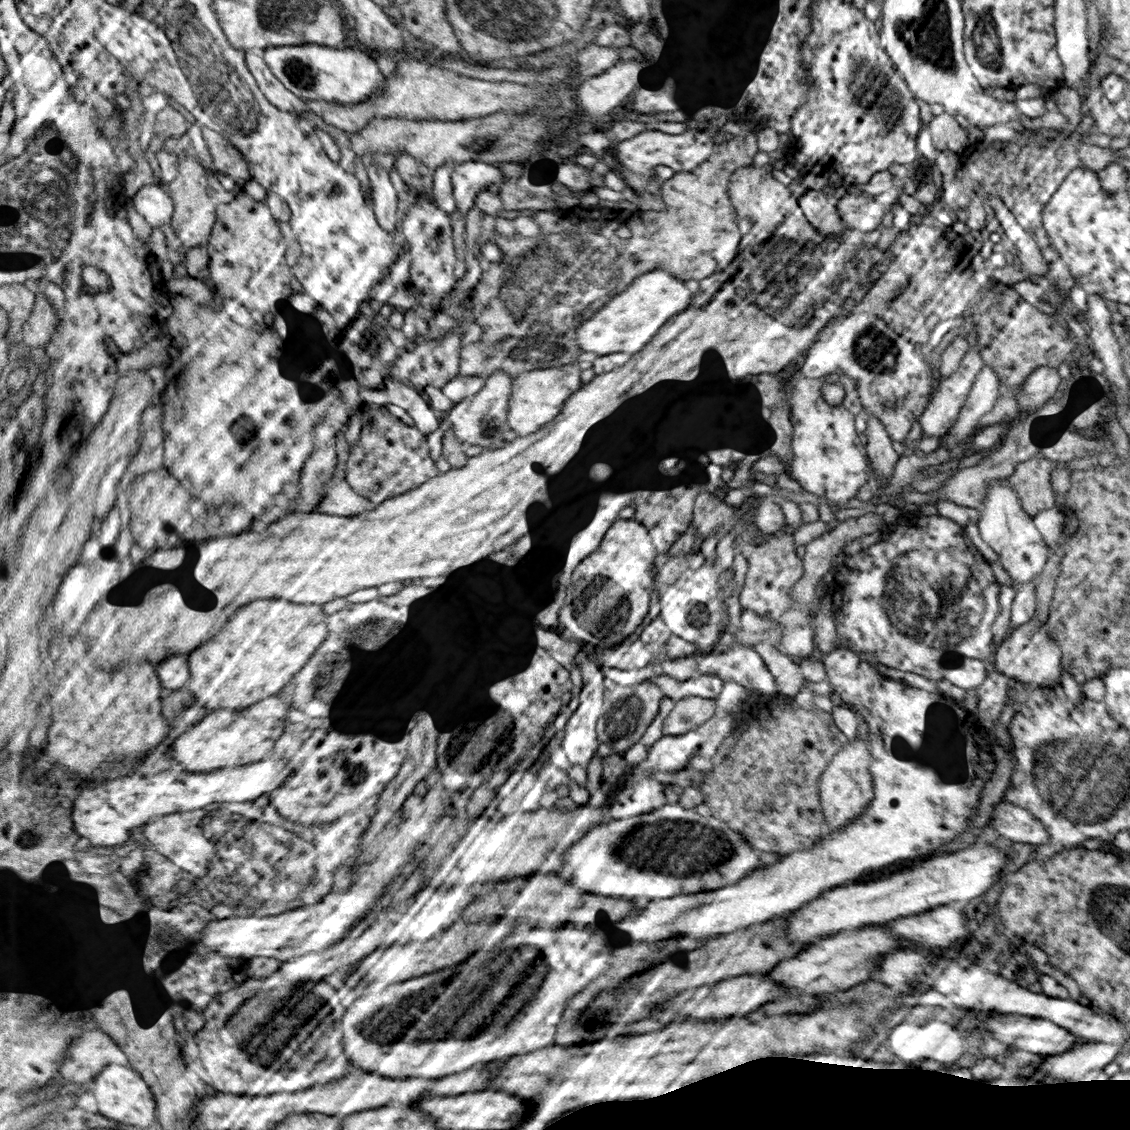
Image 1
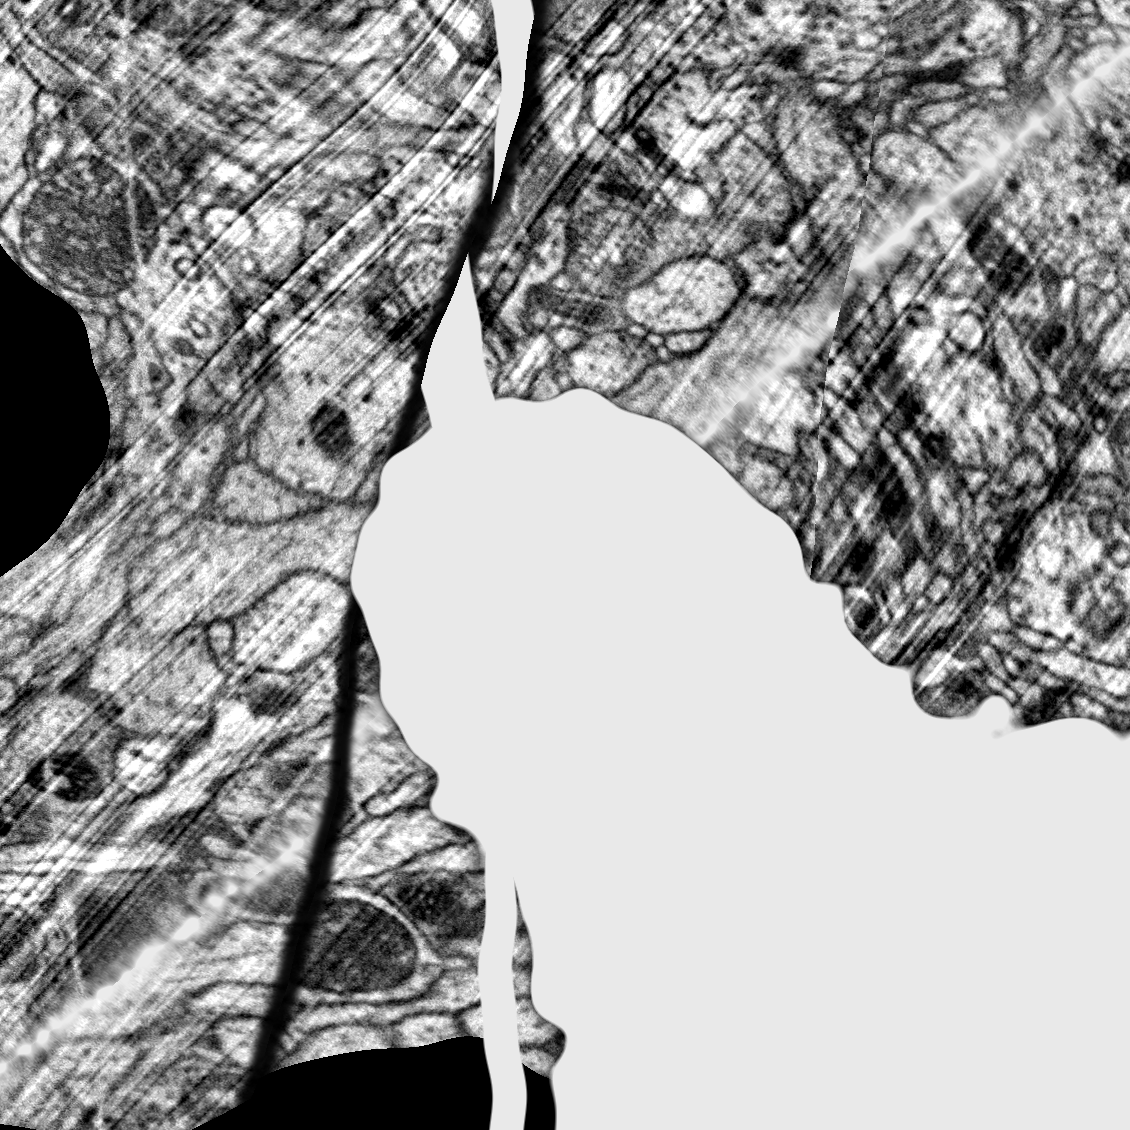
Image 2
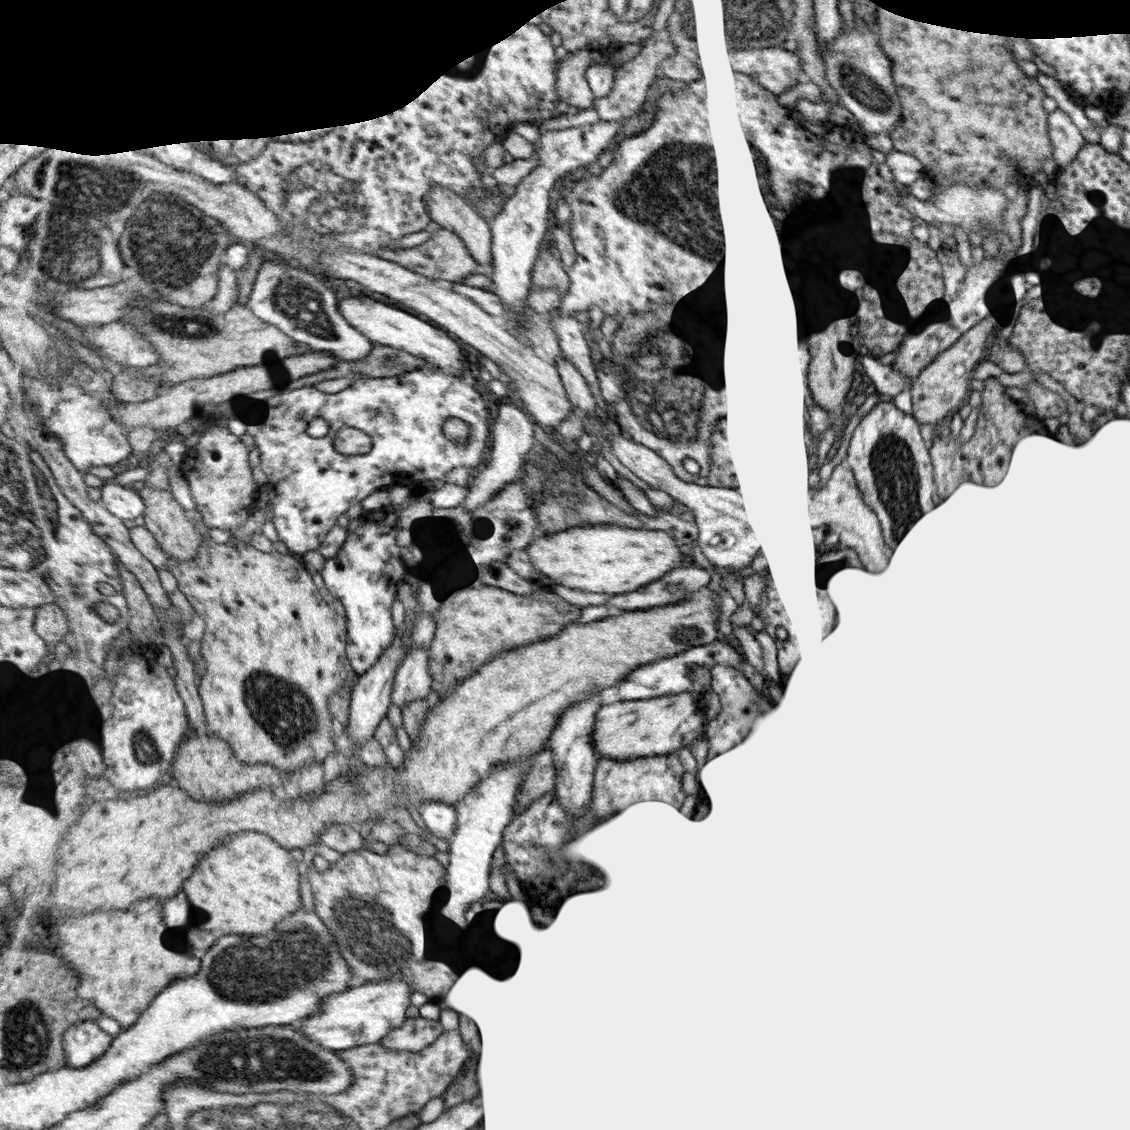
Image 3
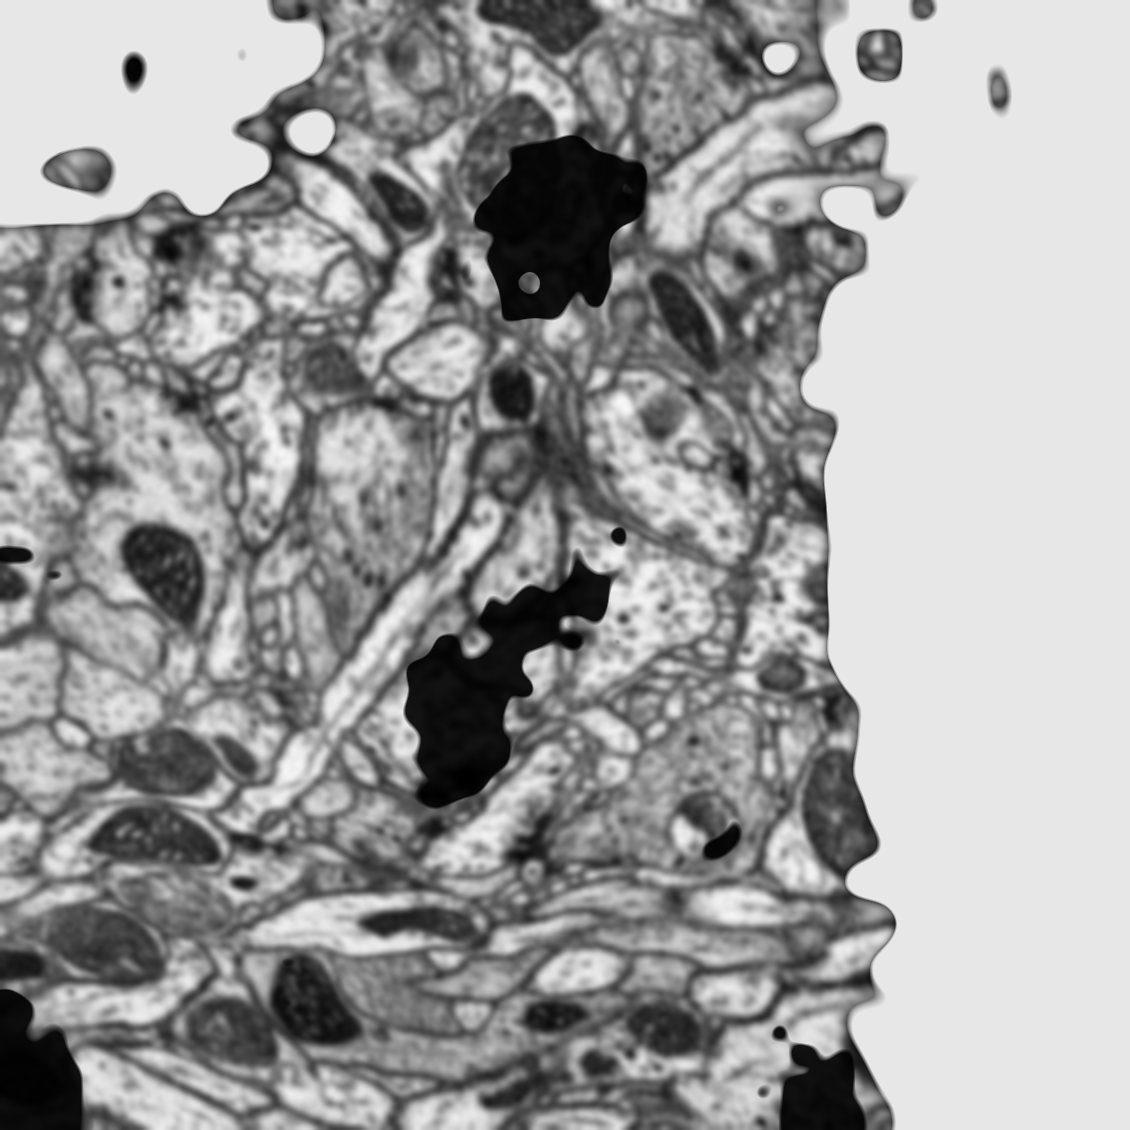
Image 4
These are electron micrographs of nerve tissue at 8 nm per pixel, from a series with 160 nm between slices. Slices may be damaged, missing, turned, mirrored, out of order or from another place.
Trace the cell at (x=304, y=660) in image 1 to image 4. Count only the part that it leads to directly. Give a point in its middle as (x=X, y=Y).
(x=113, y=706)

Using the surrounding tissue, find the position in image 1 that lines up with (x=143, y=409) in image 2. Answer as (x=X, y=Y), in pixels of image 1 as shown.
(x=57, y=408)

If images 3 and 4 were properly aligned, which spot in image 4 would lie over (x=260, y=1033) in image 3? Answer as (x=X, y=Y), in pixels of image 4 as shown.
(x=153, y=812)

